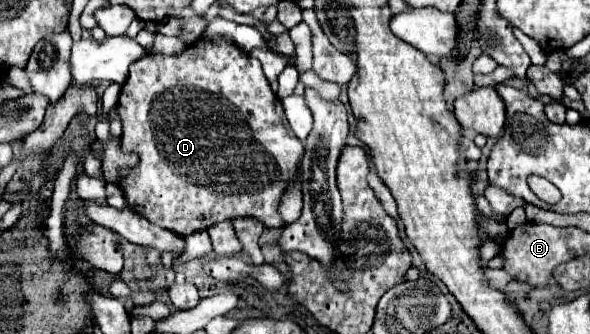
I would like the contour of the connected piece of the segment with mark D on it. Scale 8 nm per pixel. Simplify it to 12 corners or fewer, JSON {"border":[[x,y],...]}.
{"border":[[226,37],[144,55],[116,107],[130,209],[284,227],[304,145]]}

